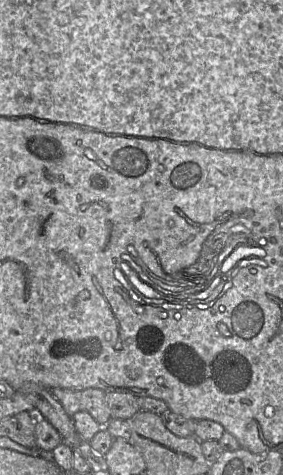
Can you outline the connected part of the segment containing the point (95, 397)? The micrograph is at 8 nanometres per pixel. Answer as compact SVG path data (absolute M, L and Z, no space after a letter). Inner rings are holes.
M54 388L49 390L70 417L79 411L86 411L102 427L111 420L110 409L106 401L106 392L101 389L70 390Z

